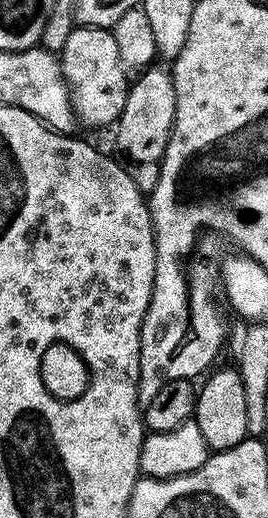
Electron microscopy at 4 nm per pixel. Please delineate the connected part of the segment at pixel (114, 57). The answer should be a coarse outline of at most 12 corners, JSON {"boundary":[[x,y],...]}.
{"boundary":[[74,28],[59,53],[74,113],[116,125],[131,76],[112,31]]}

